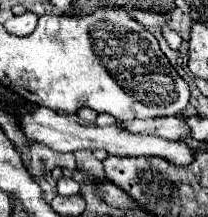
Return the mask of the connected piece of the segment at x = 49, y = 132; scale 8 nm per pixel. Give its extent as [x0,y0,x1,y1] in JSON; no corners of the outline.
[19,102,191,166]

